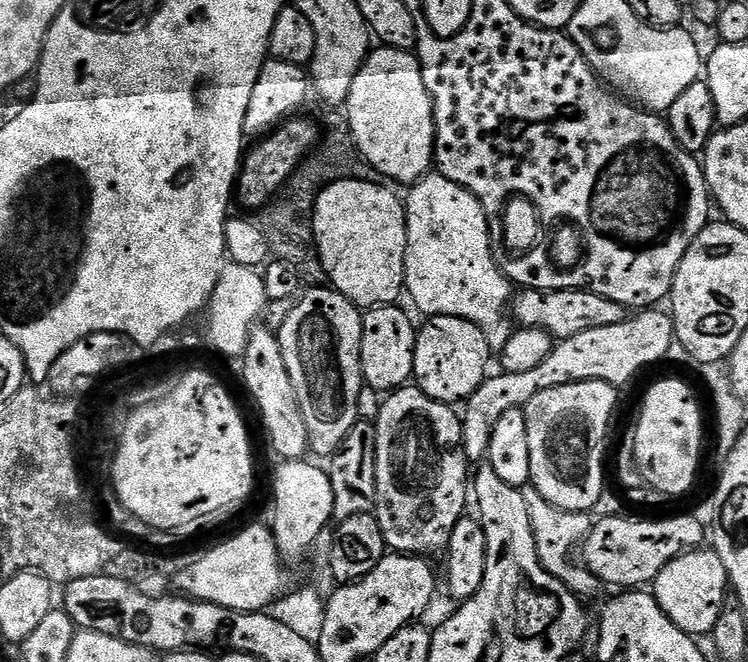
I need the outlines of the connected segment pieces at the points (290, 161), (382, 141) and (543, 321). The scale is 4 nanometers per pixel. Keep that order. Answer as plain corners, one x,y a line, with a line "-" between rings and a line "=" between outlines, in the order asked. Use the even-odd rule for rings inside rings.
292,118
267,135
260,146
245,155
241,163
240,175
237,177
236,200
238,204
250,210
262,210
269,201
275,199
287,185
296,169
315,149
315,142
320,138
317,128
308,120
-
314,146
314,147
313,147
=
383,46
369,51
346,101
350,135
360,153
389,181
411,186
429,175
436,151
432,95
422,82
420,61
412,52
=
525,288
513,295
510,316
521,328
540,328
557,341
561,341
574,334
582,334
582,330
598,330
598,326
614,326
626,319
626,310
618,302
610,302
610,298
602,298
602,294
593,292
574,290
539,292
533,288

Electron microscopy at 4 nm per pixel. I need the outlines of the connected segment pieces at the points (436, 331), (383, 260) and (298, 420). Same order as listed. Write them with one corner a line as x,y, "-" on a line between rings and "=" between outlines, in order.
433,316
427,323
425,328
421,327
416,333
417,348
414,350
412,371
415,387
420,388
430,398
441,400
443,404
459,405
467,401
489,375
488,343
482,330
469,320
453,316
=
335,180
332,184
325,184
319,194
316,195
316,208
312,211
312,225
316,235
316,245
322,258
322,266
328,275
328,284
335,288
337,292
343,294
347,300
352,301
357,308
367,310
378,308
381,304
396,304
399,296
405,295
404,267
406,266
406,246
408,245
408,217
405,205
388,189
384,184
371,184
365,180
=
265,326
252,329
242,357
244,363
244,384
260,411
260,420
268,431
268,440
281,461
303,460
309,455
306,418
298,406
298,394
294,382
290,382
290,370
286,370
286,358
282,358
282,346
277,333

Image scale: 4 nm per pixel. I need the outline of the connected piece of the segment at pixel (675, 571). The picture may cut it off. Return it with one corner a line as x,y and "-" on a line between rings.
715,550
704,551
687,552
674,558
662,570
662,574
658,574
650,588
666,618
670,618
678,630
693,638
707,637
712,633
718,622
718,614
722,614
724,602
730,596
728,575
726,566
722,566
722,558
718,558

